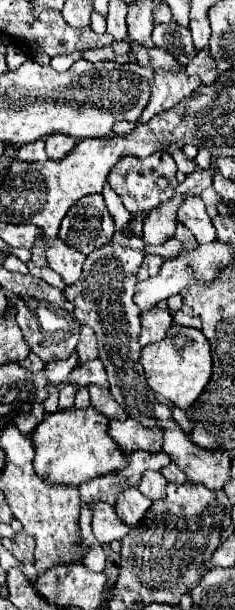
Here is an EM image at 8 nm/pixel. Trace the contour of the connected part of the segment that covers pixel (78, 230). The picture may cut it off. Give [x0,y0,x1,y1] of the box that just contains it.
[58,194,114,256]

